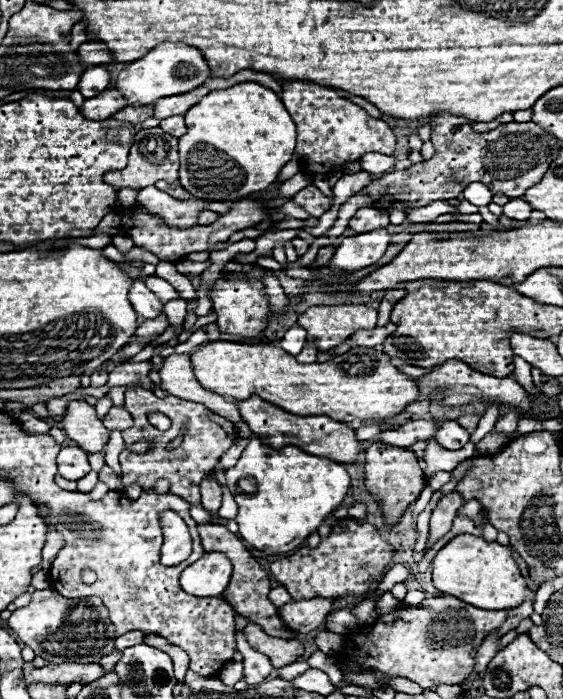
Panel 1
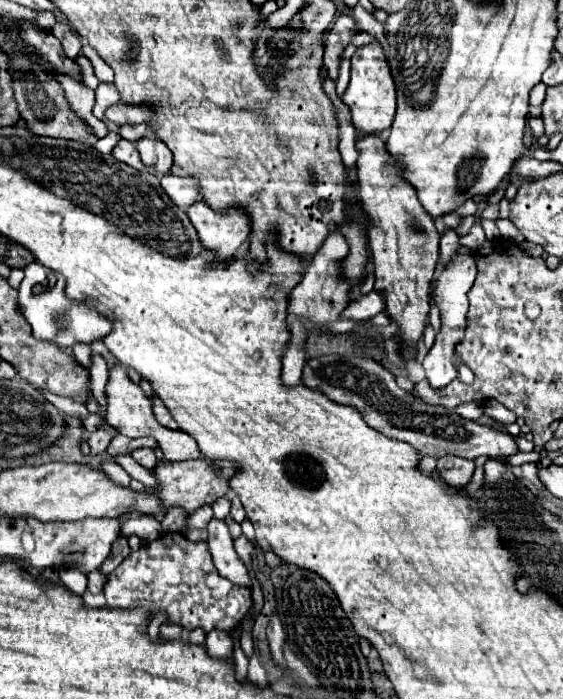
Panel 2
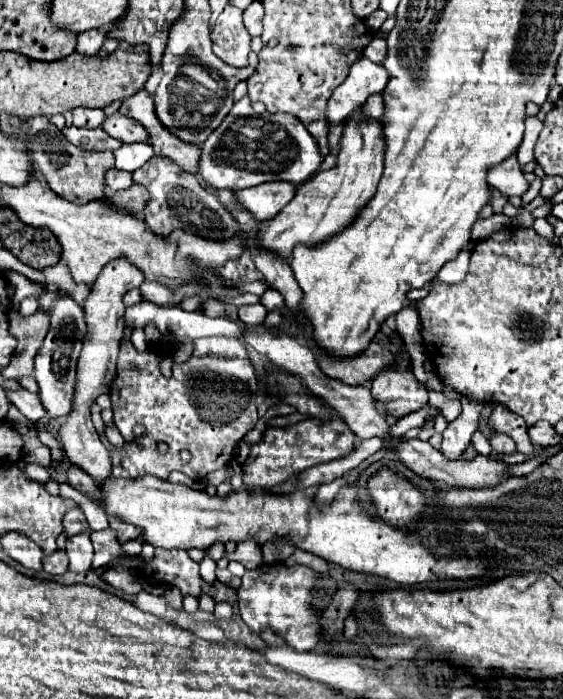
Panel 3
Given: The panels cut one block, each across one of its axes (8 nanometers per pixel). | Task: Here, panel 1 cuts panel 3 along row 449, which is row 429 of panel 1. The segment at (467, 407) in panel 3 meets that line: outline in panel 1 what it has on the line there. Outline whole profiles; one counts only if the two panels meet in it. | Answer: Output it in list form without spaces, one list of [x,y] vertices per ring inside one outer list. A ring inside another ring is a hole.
[[[446,420],[442,428],[436,432],[438,444],[442,444],[448,450],[460,450],[468,442],[468,438],[468,432],[456,420]]]

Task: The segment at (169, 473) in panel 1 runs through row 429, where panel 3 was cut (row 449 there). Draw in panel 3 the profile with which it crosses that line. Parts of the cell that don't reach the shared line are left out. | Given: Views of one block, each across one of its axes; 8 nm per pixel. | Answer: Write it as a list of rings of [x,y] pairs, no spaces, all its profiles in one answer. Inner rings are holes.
[[[124,336],[120,350],[122,352],[118,358],[118,376],[114,378],[110,386],[114,424],[122,432],[124,440],[134,440],[136,424],[144,426],[144,434],[138,438],[138,446],[124,454],[122,466],[128,470],[128,474],[132,478],[142,476],[142,474],[154,474],[158,478],[168,478],[172,470],[180,470],[194,480],[202,480],[206,474],[224,468],[234,458],[238,442],[244,438],[246,432],[254,428],[258,420],[258,414],[256,414],[258,384],[256,384],[256,374],[254,374],[246,348],[238,340],[232,340],[232,338],[200,338],[194,342],[192,358],[182,366],[174,364],[172,378],[162,376],[158,368],[158,354],[154,352],[138,354],[128,336]],[[158,442],[166,442],[170,446],[168,456],[156,454]],[[180,450],[188,450],[192,454],[190,464],[180,462],[180,456],[178,456]]]

